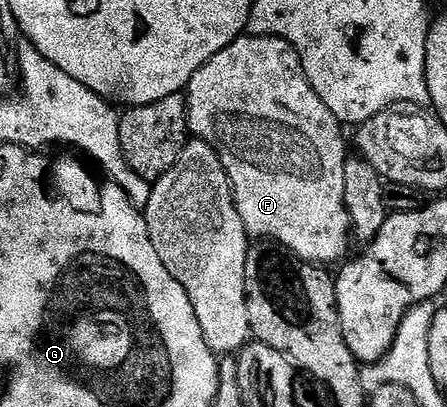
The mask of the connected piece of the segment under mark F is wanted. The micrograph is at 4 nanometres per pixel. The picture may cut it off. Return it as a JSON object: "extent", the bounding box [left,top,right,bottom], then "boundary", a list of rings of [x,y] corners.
{"extent":[186,34,353,266],"boundary":[[[242,34],[237,40],[230,42],[230,46],[218,50],[218,54],[214,54],[214,58],[207,60],[194,74],[194,78],[190,78],[186,89],[186,99],[188,102],[188,127],[191,135],[196,138],[205,138],[210,142],[215,141],[218,145],[222,166],[232,183],[232,193],[236,199],[238,214],[242,214],[244,224],[253,237],[271,238],[273,241],[283,244],[293,256],[298,256],[302,260],[311,260],[313,264],[321,266],[331,265],[331,260],[343,261],[349,255],[348,240],[350,244],[353,234],[352,219],[346,210],[346,194],[342,182],[342,170],[346,159],[344,136],[340,133],[342,124],[330,110],[330,106],[326,106],[326,102],[322,102],[322,98],[318,98],[314,86],[306,78],[300,56],[296,53],[296,48],[292,43],[275,34],[267,36]]]}

